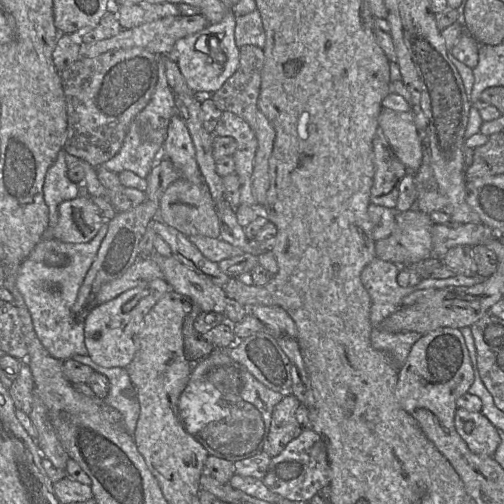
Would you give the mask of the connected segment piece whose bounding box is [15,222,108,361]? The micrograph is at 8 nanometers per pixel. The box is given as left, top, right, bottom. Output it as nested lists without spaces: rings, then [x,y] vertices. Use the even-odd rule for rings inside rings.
[[[104,222],[98,233],[87,243],[65,243],[45,235],[35,245],[30,258],[26,258],[17,270],[15,285],[31,315],[34,331],[43,347],[57,360],[64,361],[72,359],[75,355],[87,355],[84,323],[74,318],[72,306],[107,233],[107,226],[108,222]],[[48,251],[65,254],[68,263],[65,266],[54,267],[40,262]],[[49,286],[56,286],[56,290],[50,290]]]

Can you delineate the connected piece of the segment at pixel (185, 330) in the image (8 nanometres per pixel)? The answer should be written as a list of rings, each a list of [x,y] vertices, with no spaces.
[[[192,301],[192,306],[182,326],[184,354],[193,365],[217,350],[212,343],[206,341],[202,334],[194,329],[194,321],[201,312],[201,308]]]

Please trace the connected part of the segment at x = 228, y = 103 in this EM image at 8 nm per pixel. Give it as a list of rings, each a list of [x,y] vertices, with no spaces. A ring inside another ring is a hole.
[[[245,45],[239,48],[239,50],[240,64],[237,71],[211,96],[211,98],[222,112],[232,112],[244,119],[256,135],[258,149],[254,159],[253,194],[256,200],[256,208],[259,209],[260,212],[266,201],[266,195],[270,185],[269,158],[273,151],[276,133],[271,123],[258,108],[262,69],[265,61],[264,51],[254,45]]]

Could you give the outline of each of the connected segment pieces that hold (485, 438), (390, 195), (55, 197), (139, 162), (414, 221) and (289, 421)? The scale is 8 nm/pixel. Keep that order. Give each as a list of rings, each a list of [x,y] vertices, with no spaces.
[[[458,408],[454,420],[457,433],[472,453],[494,456],[501,442],[498,429],[481,412]]]
[[[380,127],[373,139],[373,160],[375,174],[370,202],[387,208],[395,208],[400,183],[407,174],[407,168],[395,155]]]
[[[61,149],[54,163],[47,170],[43,185],[43,197],[48,207],[49,228],[58,222],[59,204],[78,197],[84,191],[80,185],[68,178],[67,170],[65,152]]]
[[[160,56],[158,81],[152,98],[131,123],[121,149],[114,157],[104,162],[98,168],[107,169],[117,174],[124,170],[129,170],[146,179],[155,163],[162,157],[163,144],[170,121],[174,115],[178,114],[175,104],[175,93],[168,84],[164,61],[164,56]]]
[[[417,208],[398,212],[393,232],[375,243],[376,257],[399,266],[409,266],[432,257],[433,224],[429,215]]]
[[[287,394],[274,407],[269,433],[263,447],[263,451],[270,457],[279,455],[291,440],[300,435],[302,429],[295,415],[300,404],[293,394]]]

